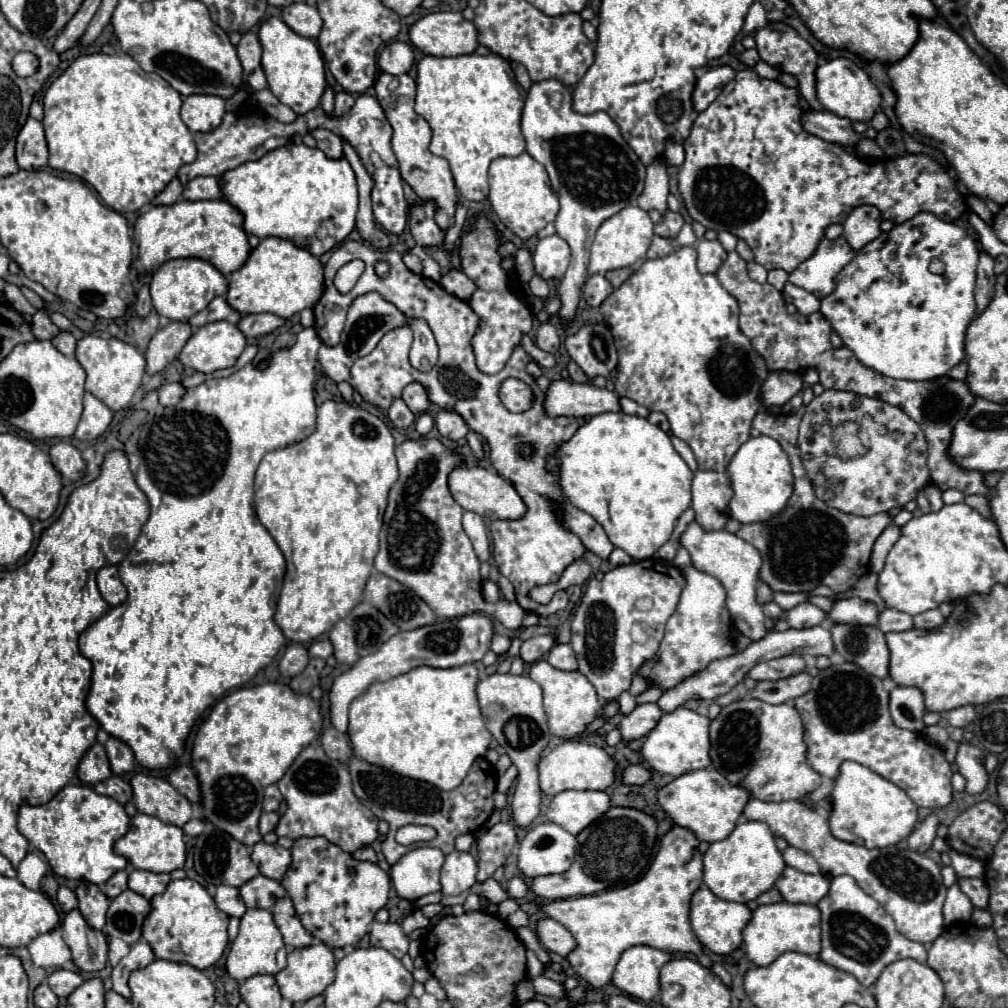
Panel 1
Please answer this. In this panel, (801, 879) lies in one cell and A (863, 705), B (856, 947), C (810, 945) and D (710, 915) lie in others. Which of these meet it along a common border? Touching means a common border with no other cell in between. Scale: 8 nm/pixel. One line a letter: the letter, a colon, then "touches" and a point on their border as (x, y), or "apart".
A: apart
B: touches (826, 893)
C: touches (798, 903)
D: apart

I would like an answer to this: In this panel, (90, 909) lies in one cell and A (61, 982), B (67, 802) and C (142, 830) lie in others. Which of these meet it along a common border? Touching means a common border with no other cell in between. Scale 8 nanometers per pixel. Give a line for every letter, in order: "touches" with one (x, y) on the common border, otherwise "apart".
A: apart
B: touches (91, 882)
C: apart

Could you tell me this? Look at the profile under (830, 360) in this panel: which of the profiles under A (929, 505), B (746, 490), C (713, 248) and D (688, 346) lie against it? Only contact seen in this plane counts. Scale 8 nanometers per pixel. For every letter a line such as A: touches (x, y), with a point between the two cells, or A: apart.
A: touches (936, 485)
B: apart
C: touches (722, 263)
D: touches (738, 322)

